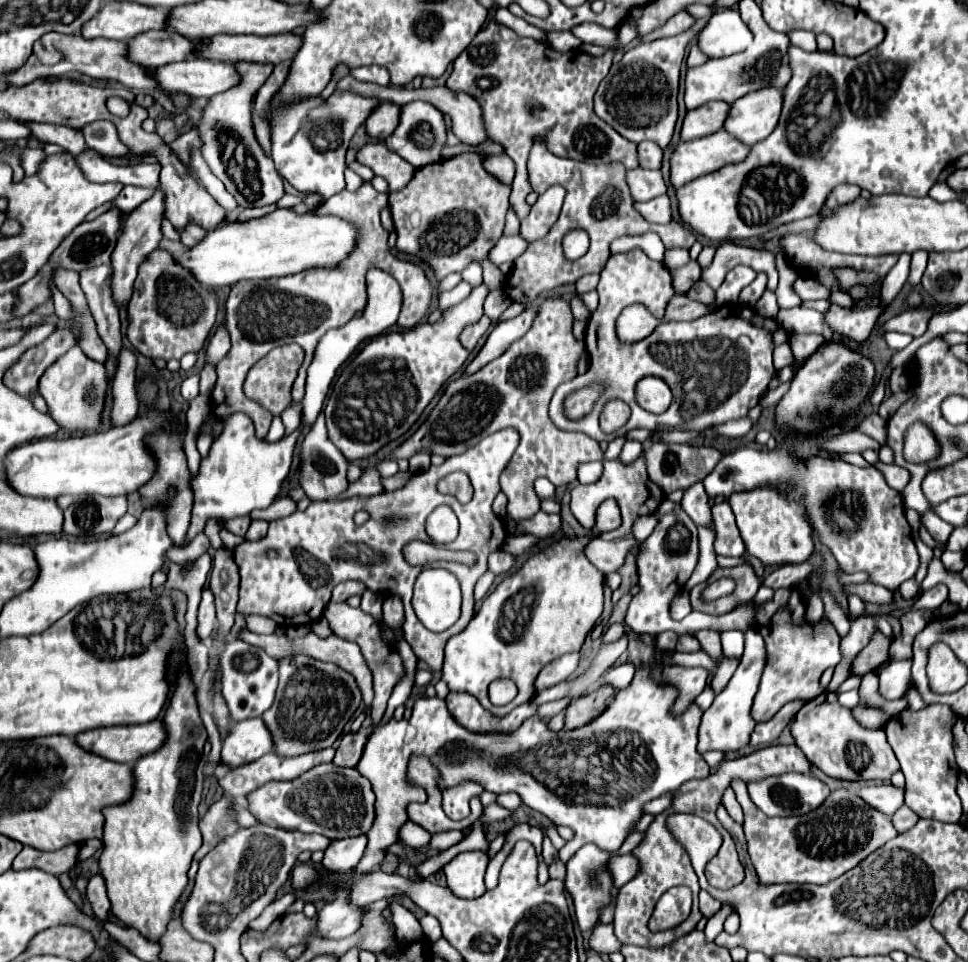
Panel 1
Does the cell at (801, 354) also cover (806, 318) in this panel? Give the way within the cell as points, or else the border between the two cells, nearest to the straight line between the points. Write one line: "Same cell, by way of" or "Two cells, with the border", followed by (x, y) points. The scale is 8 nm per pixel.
Two cells, with the border (789, 335), (817, 334), (823, 335), (823, 337), (825, 337), (827, 340)

